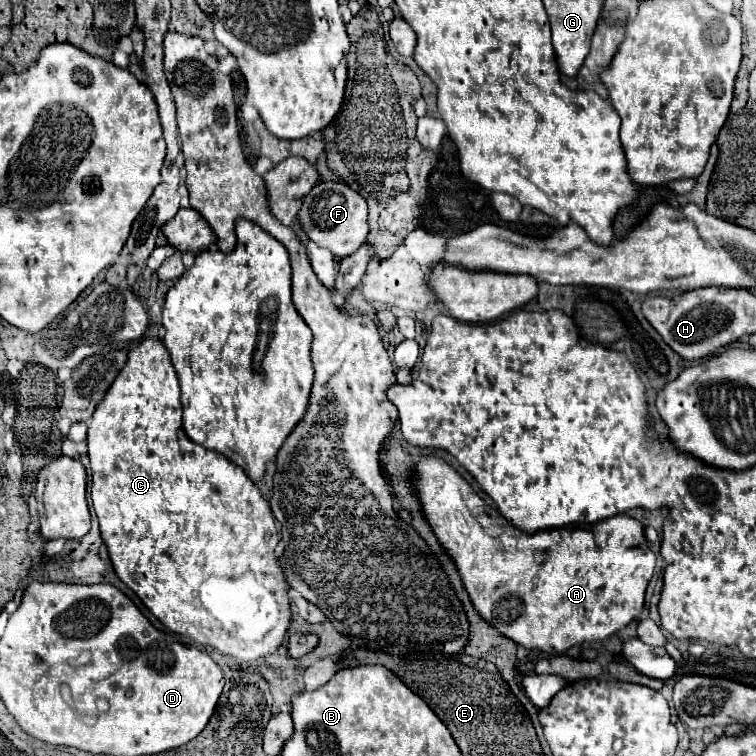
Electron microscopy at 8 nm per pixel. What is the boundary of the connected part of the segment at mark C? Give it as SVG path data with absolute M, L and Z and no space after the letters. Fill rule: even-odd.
M144 339L134 349L128 351L128 361L124 369L118 373L114 383L110 385L104 399L96 405L94 415L88 421L88 457L92 465L92 505L100 521L100 533L108 547L114 571L118 577L142 599L142 603L174 633L184 635L200 645L212 645L218 653L236 657L240 663L252 663L256 657L274 653L288 627L290 627L290 599L288 599L288 583L282 573L282 565L278 565L278 559L274 555L274 549L278 545L278 529L276 521L272 517L268 501L262 497L258 487L248 479L248 475L242 471L242 467L234 465L230 459L226 459L222 453L214 449L206 449L184 433L182 429L182 405L180 405L180 383L176 369L170 361L170 353L164 347L160 339Z

